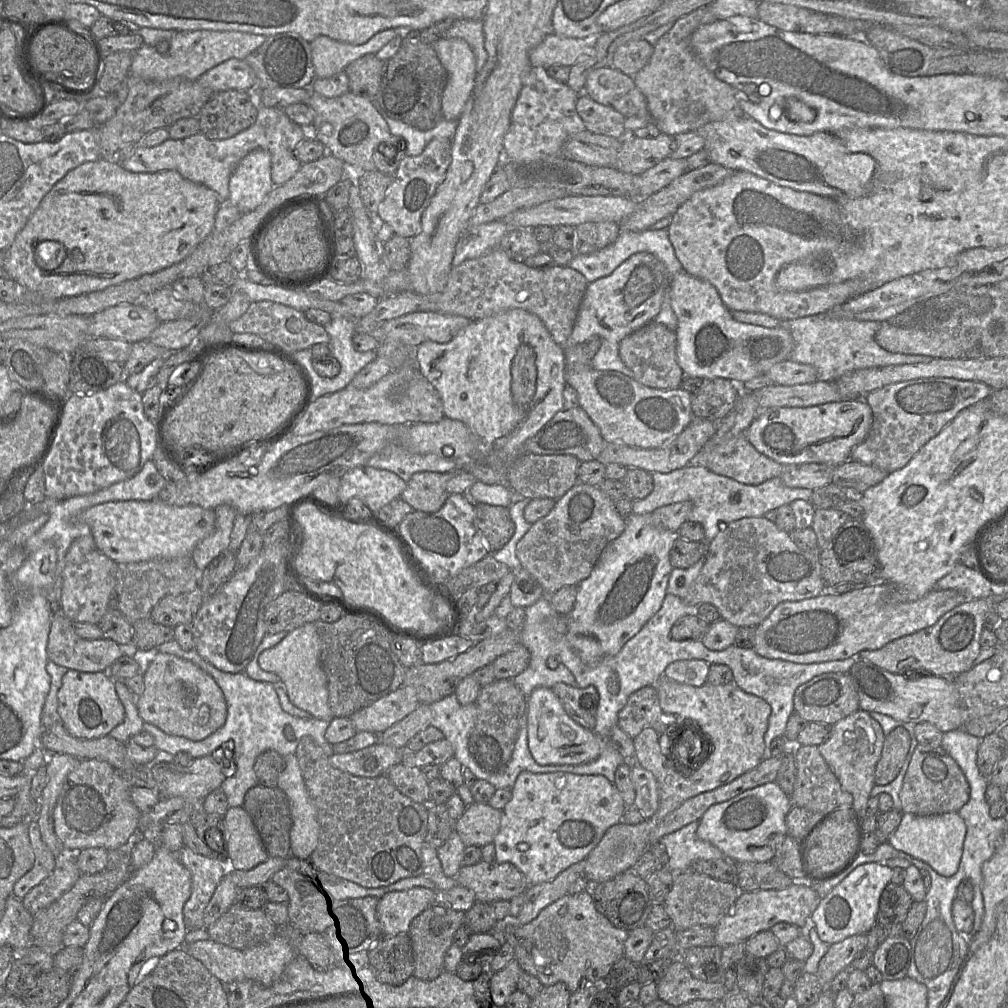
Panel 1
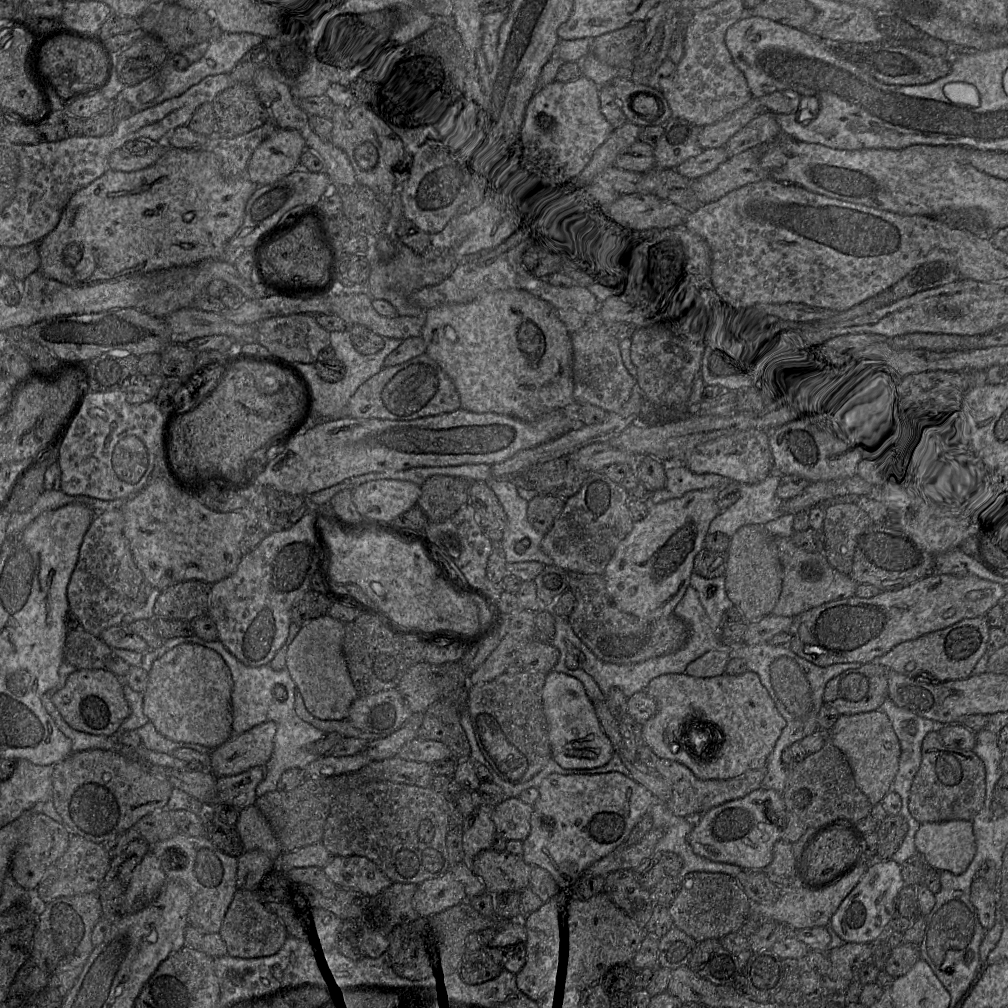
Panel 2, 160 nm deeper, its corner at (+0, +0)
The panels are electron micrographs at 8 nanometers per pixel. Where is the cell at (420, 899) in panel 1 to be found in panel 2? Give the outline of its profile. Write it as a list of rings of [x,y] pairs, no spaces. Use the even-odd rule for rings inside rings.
[[[448,871],[437,878],[418,884],[412,903],[416,917],[429,918],[466,899],[463,884]]]

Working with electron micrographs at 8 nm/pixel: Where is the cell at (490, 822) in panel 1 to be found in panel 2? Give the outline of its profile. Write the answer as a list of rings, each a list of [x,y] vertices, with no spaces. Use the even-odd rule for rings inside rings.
[[[505,798],[492,808],[491,818],[496,834],[507,841],[524,841],[530,833],[532,812],[532,805],[522,802],[519,798]]]

